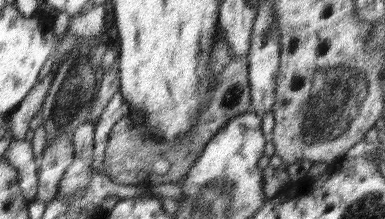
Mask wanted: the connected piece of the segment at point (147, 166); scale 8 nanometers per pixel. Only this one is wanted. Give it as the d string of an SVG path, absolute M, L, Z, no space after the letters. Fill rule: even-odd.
M235 57L218 76L218 85L212 94L209 106L200 114L196 125L186 134L186 137L175 139L173 142L165 140L154 142L146 152L143 152L143 138L137 130L127 130L121 132L119 136L108 138L103 162L106 176L113 182L127 186L139 186L139 184L157 186L157 184L181 181L219 129L234 116L250 111L250 100L248 60ZM117 146L119 146L119 166L117 166Z

